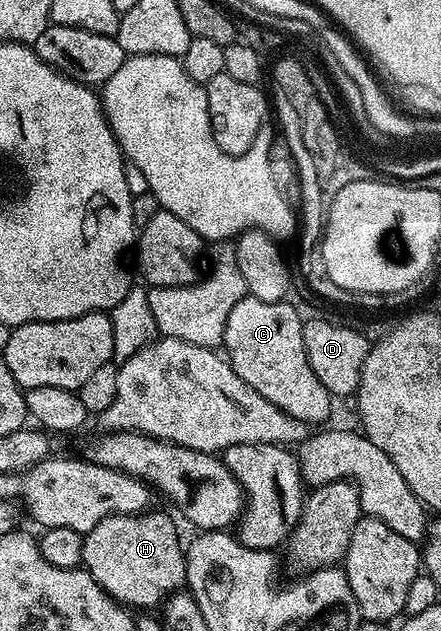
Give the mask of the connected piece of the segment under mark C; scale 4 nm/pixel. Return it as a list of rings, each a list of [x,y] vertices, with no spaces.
[[[244,296],[228,314],[221,344],[230,366],[252,391],[260,391],[268,403],[292,415],[292,419],[318,427],[314,425],[330,417],[332,398],[308,363],[302,334],[303,314],[298,314],[290,304],[289,300],[264,303],[255,297]]]

